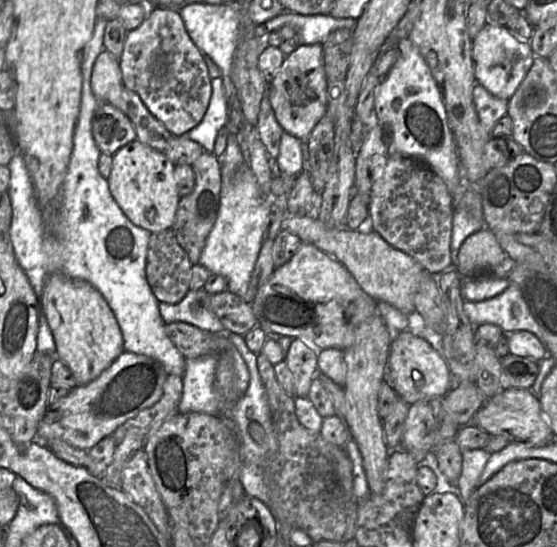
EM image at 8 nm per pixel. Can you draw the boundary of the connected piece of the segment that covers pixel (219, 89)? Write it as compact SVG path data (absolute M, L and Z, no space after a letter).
M221 77L211 79L211 87L209 105L203 119L186 134L208 152L213 152L217 133L227 122L227 101Z

